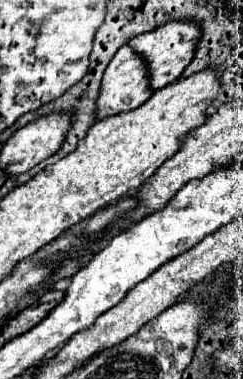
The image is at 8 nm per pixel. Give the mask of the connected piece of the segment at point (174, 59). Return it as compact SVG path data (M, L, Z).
M171 20L171 22L163 24L161 28L157 28L155 32L145 32L145 34L129 40L129 46L135 48L145 58L145 62L149 66L153 90L159 90L159 88L179 80L183 70L193 60L193 54L195 54L197 42L199 42L199 34L201 34L201 26L197 22L193 22L193 20Z

